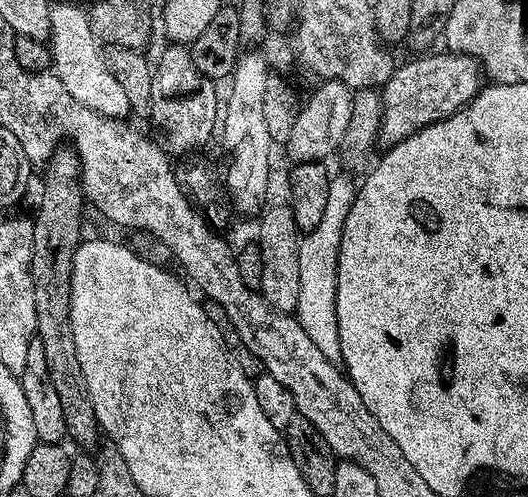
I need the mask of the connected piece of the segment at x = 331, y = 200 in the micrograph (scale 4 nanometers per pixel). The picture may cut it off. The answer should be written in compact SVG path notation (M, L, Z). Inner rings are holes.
M347 175L332 176L327 191L326 211L315 229L306 232L303 239L301 285L295 317L301 328L318 345L329 361L342 364L342 345L339 344L338 314L335 313L337 292L337 263L342 243L343 225L357 196L358 184Z

